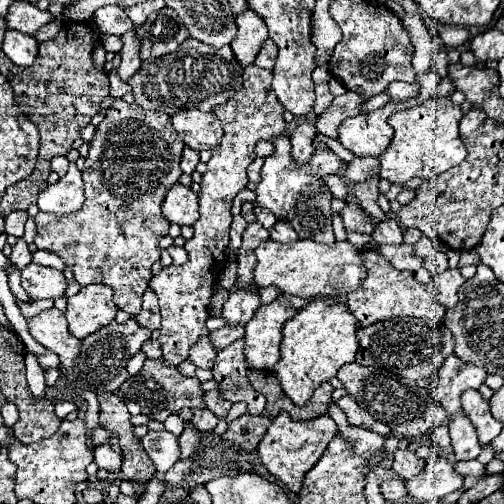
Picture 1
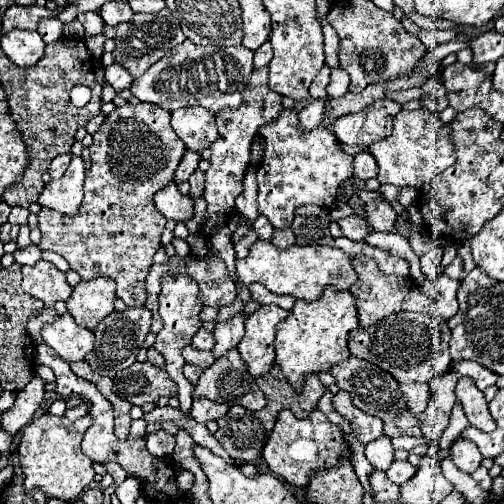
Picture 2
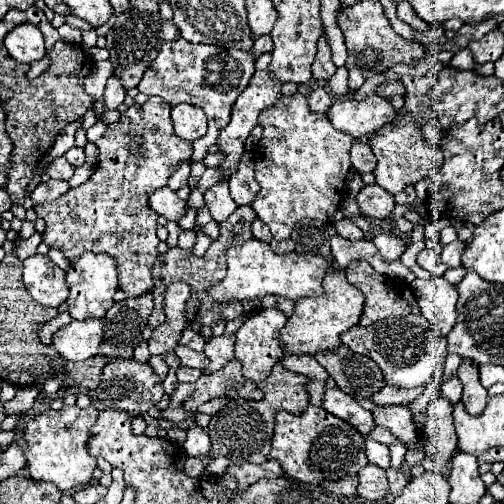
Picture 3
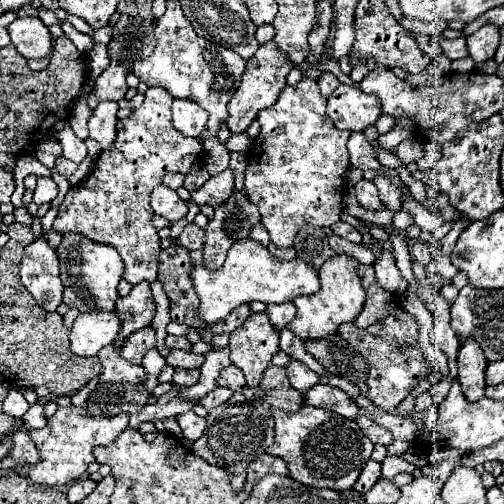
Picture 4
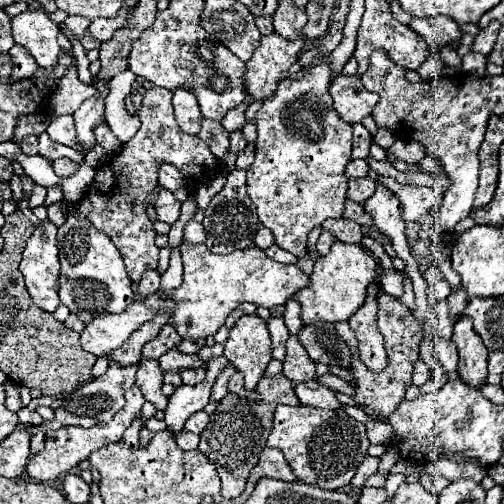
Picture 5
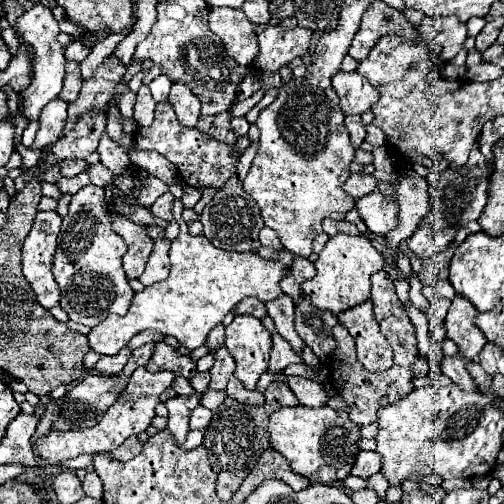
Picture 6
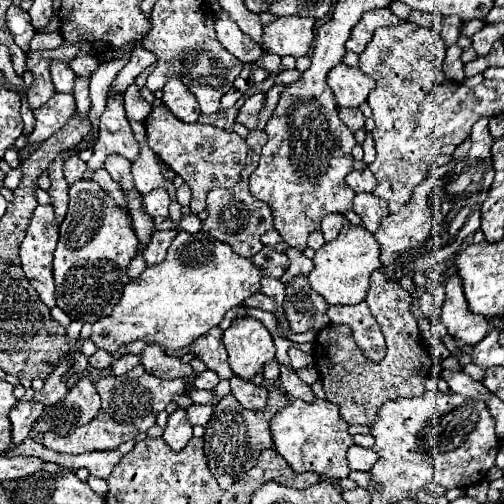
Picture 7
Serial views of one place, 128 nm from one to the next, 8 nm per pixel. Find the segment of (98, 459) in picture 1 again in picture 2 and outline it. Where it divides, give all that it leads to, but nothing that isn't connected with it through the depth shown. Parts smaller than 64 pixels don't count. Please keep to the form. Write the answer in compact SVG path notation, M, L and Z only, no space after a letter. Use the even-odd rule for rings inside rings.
M108 462L108 464L104 464L104 468L108 470L108 474L112 474L116 486L122 484L122 482L126 480L126 472L124 472L124 468L122 468L120 464L116 464L116 462Z

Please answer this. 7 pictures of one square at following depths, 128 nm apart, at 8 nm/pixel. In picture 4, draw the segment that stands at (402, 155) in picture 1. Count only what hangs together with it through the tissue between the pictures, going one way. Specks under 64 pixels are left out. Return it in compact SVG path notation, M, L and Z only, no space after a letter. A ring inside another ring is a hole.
M376 174L374 184L380 192L380 202L384 204L386 210L400 210L402 208L402 192L398 190L398 186L394 186L384 174Z

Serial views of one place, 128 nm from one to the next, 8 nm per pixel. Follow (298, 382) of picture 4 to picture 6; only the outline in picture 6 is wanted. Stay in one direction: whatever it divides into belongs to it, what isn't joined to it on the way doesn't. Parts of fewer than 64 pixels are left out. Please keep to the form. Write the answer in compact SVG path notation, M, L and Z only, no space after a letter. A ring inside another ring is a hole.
M288 294L278 296L276 300L266 302L268 308L268 316L274 320L278 334L290 342L290 346L300 352L304 348L302 338L296 334L294 330L294 300Z

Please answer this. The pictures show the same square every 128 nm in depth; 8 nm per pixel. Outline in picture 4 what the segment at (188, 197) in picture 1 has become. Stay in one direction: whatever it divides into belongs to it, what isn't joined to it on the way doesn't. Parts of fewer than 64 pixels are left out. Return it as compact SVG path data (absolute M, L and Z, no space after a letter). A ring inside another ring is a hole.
M160 184L152 192L152 210L168 222L178 222L188 214L188 204L176 194L176 190Z

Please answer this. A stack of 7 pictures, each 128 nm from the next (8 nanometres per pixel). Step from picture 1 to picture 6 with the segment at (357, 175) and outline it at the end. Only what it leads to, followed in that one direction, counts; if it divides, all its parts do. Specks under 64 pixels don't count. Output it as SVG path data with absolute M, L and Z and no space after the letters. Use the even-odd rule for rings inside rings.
M356 114L356 116L346 116L344 118L344 126L348 128L350 132L350 140L352 140L352 146L358 148L364 138L366 138L366 130L364 130L364 124L362 124L362 118Z

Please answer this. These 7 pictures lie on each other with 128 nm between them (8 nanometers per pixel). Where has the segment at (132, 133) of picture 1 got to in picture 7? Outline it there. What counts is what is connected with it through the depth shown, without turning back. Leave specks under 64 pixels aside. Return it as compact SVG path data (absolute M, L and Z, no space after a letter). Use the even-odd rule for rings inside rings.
M164 104L154 106L152 114L146 118L146 138L150 148L158 154L158 158L170 166L178 176L186 180L192 190L190 210L200 214L206 208L206 194L212 188L232 188L240 182L240 174L246 168L246 142L240 134L228 132L218 126L208 124L186 124L178 120Z

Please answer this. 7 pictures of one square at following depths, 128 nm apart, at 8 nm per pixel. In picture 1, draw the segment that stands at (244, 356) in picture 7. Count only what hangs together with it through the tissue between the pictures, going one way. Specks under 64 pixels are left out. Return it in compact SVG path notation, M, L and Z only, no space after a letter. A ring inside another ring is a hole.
M282 294L272 304L260 306L254 312L254 318L246 324L244 334L244 356L248 368L270 370L280 360L282 326L294 314L296 310Z

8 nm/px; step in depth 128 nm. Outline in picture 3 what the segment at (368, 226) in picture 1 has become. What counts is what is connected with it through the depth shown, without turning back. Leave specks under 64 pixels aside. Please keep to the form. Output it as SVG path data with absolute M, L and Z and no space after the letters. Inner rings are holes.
M344 218L340 222L334 222L334 228L346 240L360 240L360 238L364 238L364 232L352 220L348 220L348 218Z

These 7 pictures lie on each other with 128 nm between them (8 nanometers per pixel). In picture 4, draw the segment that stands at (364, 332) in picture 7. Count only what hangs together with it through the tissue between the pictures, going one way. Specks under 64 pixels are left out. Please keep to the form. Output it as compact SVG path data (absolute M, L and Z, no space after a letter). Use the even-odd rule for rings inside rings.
M358 266L358 274L362 276L362 286L368 292L368 300L364 304L364 310L360 312L360 316L354 320L354 324L358 328L368 328L372 324L376 324L378 320L386 318L388 312L394 312L394 308L400 306L400 300L396 294L386 292L374 274L374 266Z

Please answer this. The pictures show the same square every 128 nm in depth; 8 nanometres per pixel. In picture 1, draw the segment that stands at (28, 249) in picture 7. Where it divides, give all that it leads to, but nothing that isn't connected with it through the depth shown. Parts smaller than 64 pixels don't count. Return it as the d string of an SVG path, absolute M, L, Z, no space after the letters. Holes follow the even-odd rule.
M30 262L22 270L22 288L28 292L32 300L44 300L44 298L60 298L66 292L66 278L60 270L40 266Z

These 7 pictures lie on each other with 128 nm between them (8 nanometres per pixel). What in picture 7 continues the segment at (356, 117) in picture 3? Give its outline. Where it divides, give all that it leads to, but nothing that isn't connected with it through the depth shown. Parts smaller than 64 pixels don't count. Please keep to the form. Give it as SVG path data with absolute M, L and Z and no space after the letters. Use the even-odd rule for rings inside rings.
M338 64L328 72L328 86L334 92L338 106L356 108L366 100L370 90L376 88L376 82L360 72L358 66Z

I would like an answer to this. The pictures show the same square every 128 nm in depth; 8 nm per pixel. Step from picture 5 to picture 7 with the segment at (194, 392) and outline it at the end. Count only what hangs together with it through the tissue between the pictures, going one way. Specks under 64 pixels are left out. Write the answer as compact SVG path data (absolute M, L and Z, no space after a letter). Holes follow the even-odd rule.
M176 408L176 412L168 416L168 426L162 438L174 452L180 452L188 444L192 438L192 424L188 422L184 408Z

